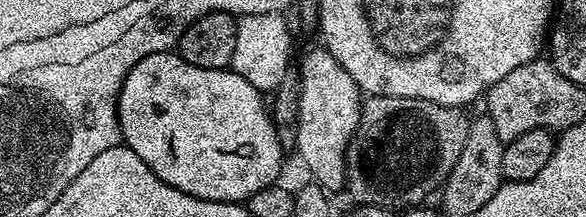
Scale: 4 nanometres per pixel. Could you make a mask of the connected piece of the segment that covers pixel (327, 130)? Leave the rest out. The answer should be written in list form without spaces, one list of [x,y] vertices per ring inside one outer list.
[[[323,47],[308,49],[298,68],[300,79],[300,102],[298,103],[298,124],[296,125],[295,152],[308,168],[313,182],[325,191],[343,190],[348,180],[348,144],[356,133],[360,122],[362,94],[360,88],[350,79],[346,67],[330,55]]]

